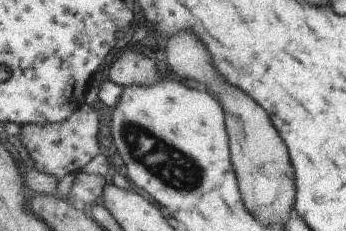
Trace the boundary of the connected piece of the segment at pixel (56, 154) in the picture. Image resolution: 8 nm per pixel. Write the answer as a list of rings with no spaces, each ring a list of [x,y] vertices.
[[[84,103],[65,121],[21,126],[19,140],[28,151],[34,167],[60,181],[67,179],[69,175],[76,176],[78,172],[85,171],[91,159],[95,159],[103,152],[104,148],[97,139],[97,135],[100,135],[101,132],[99,123],[101,119],[99,119],[95,106]]]

